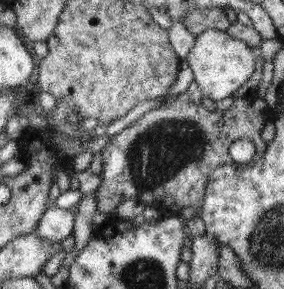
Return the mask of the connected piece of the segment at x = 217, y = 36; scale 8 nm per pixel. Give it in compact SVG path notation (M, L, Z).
M206 29L196 36L195 46L186 60L203 96L216 101L232 96L252 76L257 55L255 50L226 31Z

